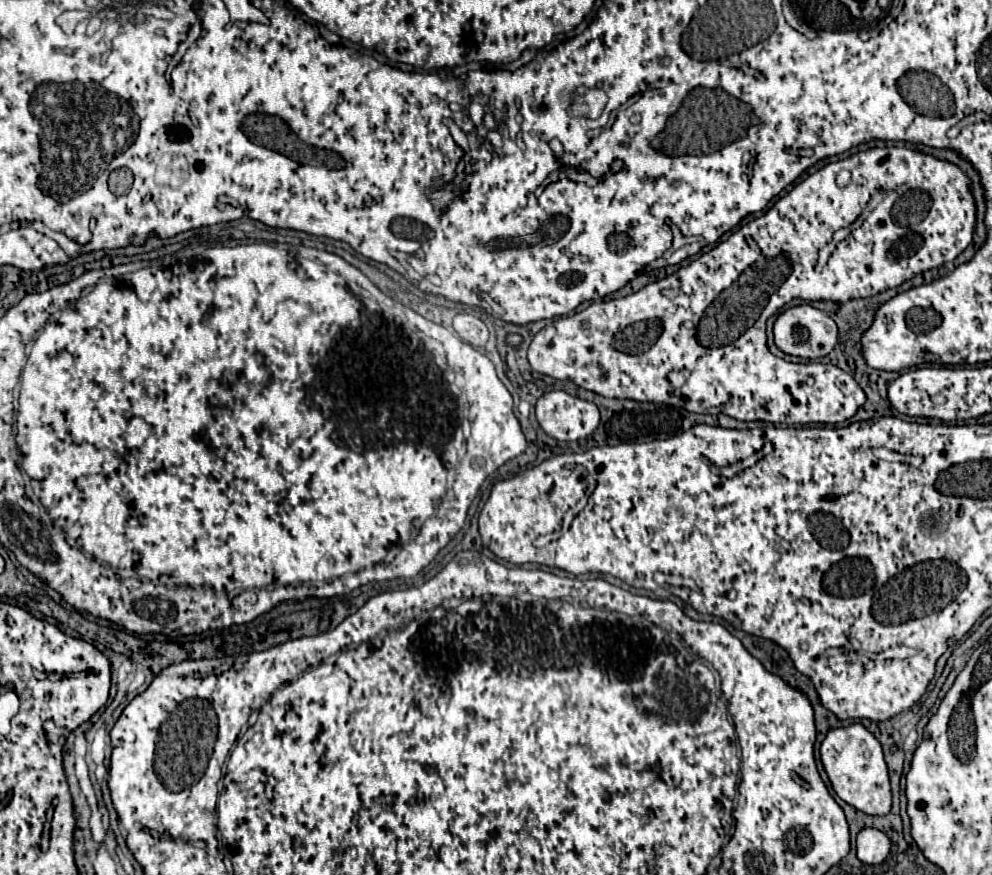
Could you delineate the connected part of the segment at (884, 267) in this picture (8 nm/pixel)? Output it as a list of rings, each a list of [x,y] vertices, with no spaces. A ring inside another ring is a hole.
[[[874,147],[842,161],[828,163],[778,199],[762,217],[752,219],[726,241],[716,243],[710,251],[680,267],[674,275],[648,283],[628,297],[590,303],[584,311],[552,321],[534,335],[528,347],[528,361],[538,373],[562,381],[568,379],[602,397],[682,405],[689,412],[724,413],[738,421],[760,419],[784,425],[844,423],[854,417],[858,407],[866,401],[860,385],[854,377],[830,363],[788,363],[774,357],[766,347],[766,319],[778,313],[794,297],[802,297],[806,303],[844,303],[900,287],[918,273],[954,261],[970,245],[974,225],[976,205],[970,193],[970,181],[956,165],[906,147]],[[844,167],[852,173],[852,183],[838,189],[836,173]],[[878,189],[886,191],[884,199],[868,213],[862,225],[852,229],[852,233],[836,245],[826,267],[816,271],[818,251],[832,241],[832,235],[838,229],[858,221],[866,203]],[[784,247],[798,247],[798,261],[792,261]],[[672,371],[682,371],[686,375],[684,385],[676,391],[668,381]]]

